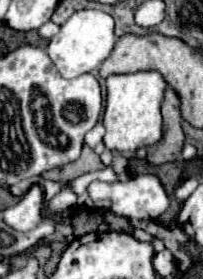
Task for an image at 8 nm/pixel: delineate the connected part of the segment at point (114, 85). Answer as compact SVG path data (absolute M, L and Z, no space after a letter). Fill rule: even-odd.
M138 71L128 75L110 75L106 79L106 111L104 111L104 145L110 151L126 153L140 147L150 147L162 139L160 105L166 91L166 81L158 71Z

